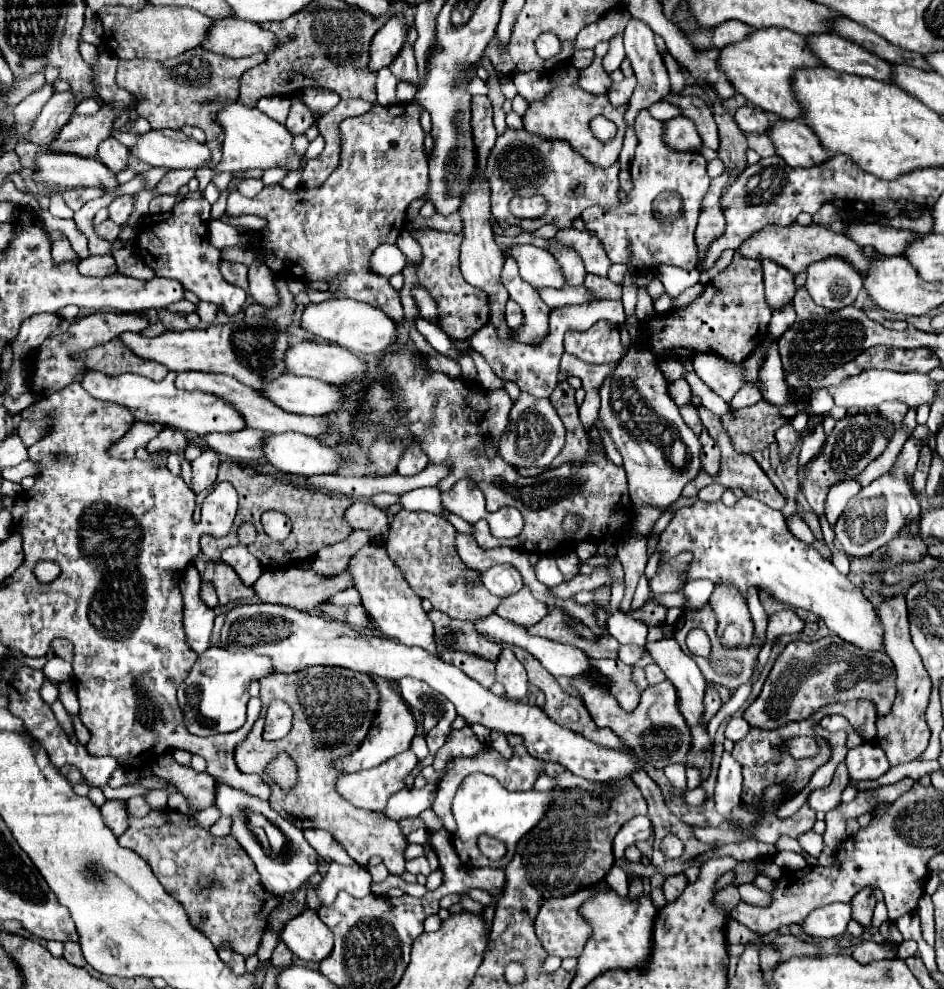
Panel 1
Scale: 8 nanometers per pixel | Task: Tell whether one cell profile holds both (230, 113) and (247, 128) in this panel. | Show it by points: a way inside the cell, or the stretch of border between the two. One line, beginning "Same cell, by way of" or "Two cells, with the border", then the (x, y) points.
Same cell, by way of (239, 121)

